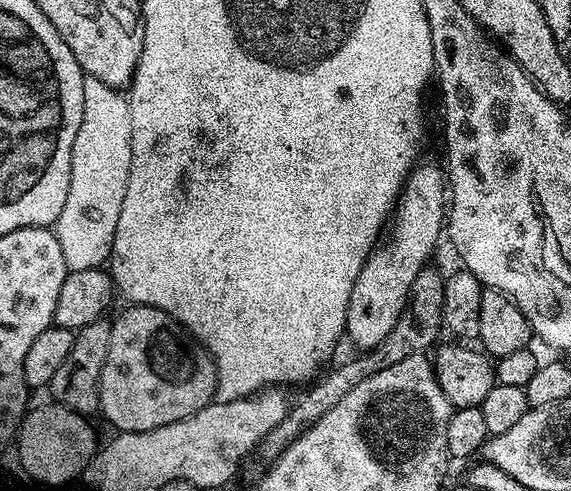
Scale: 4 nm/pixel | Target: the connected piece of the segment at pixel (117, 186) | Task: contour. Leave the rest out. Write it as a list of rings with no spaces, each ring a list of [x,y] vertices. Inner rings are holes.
[[[85,79],[84,117],[78,138],[74,138],[70,190],[66,206],[62,206],[62,214],[54,225],[56,235],[64,239],[70,250],[73,265],[104,264],[115,257],[116,227],[126,198],[131,165],[132,115],[127,95],[104,80]]]

